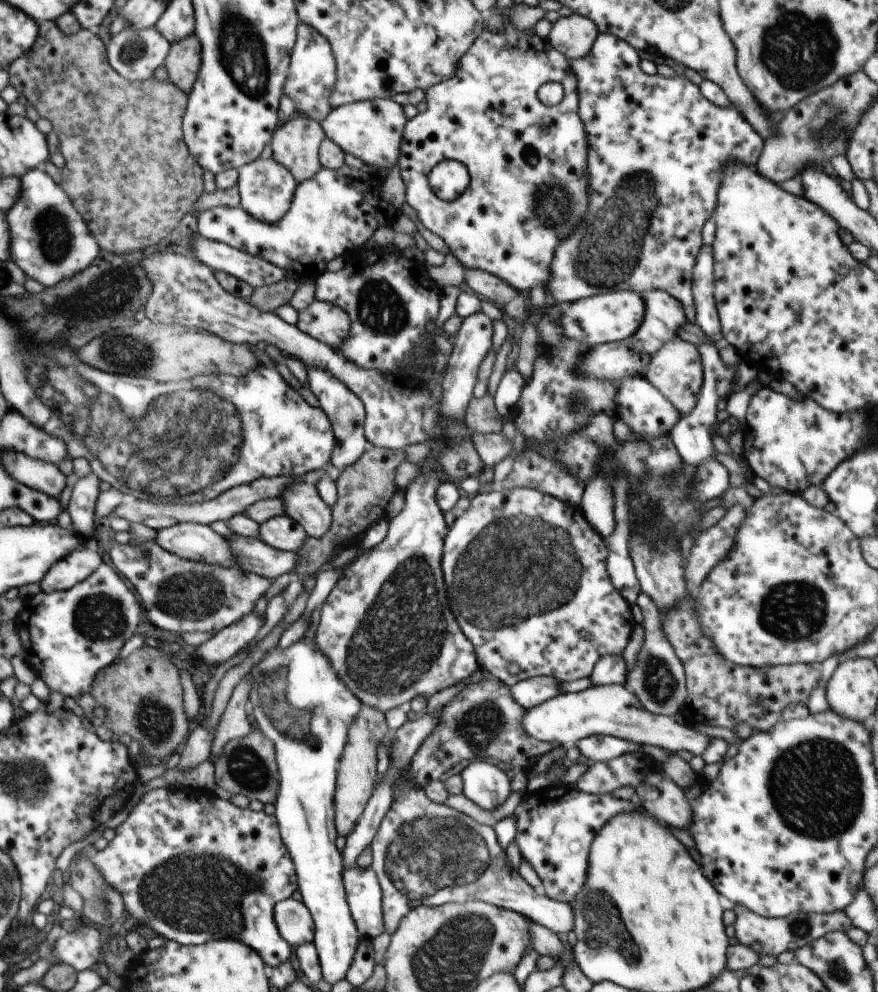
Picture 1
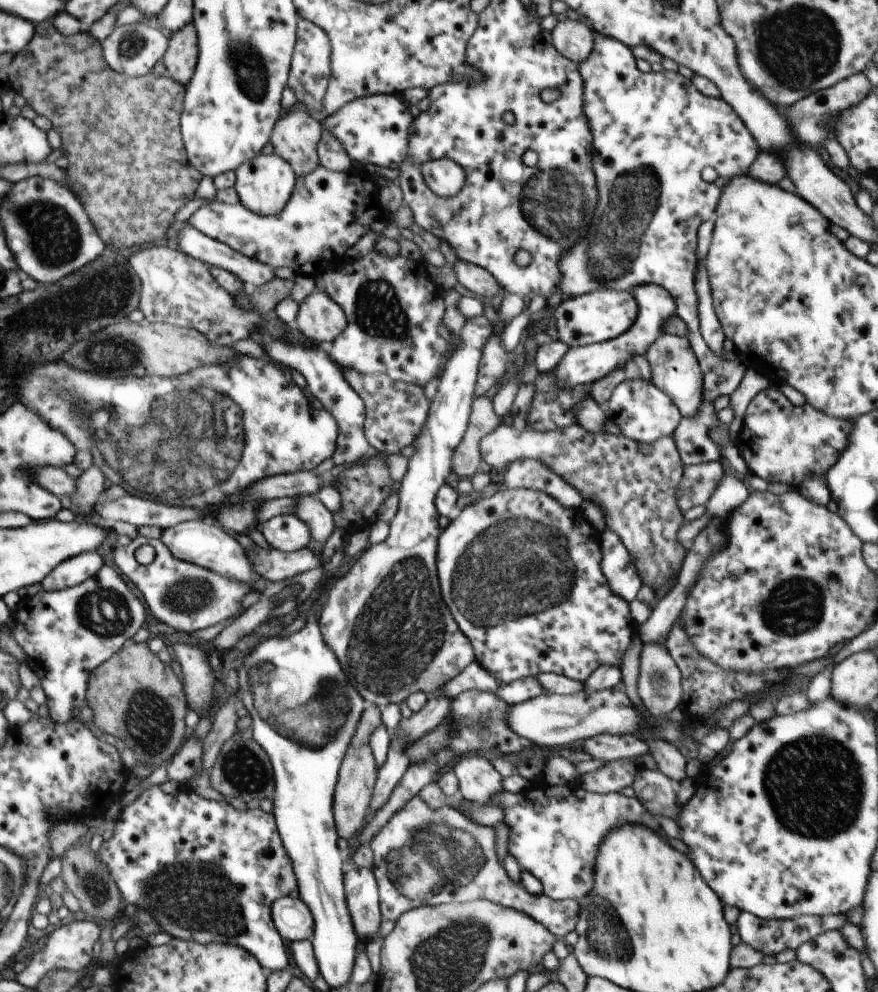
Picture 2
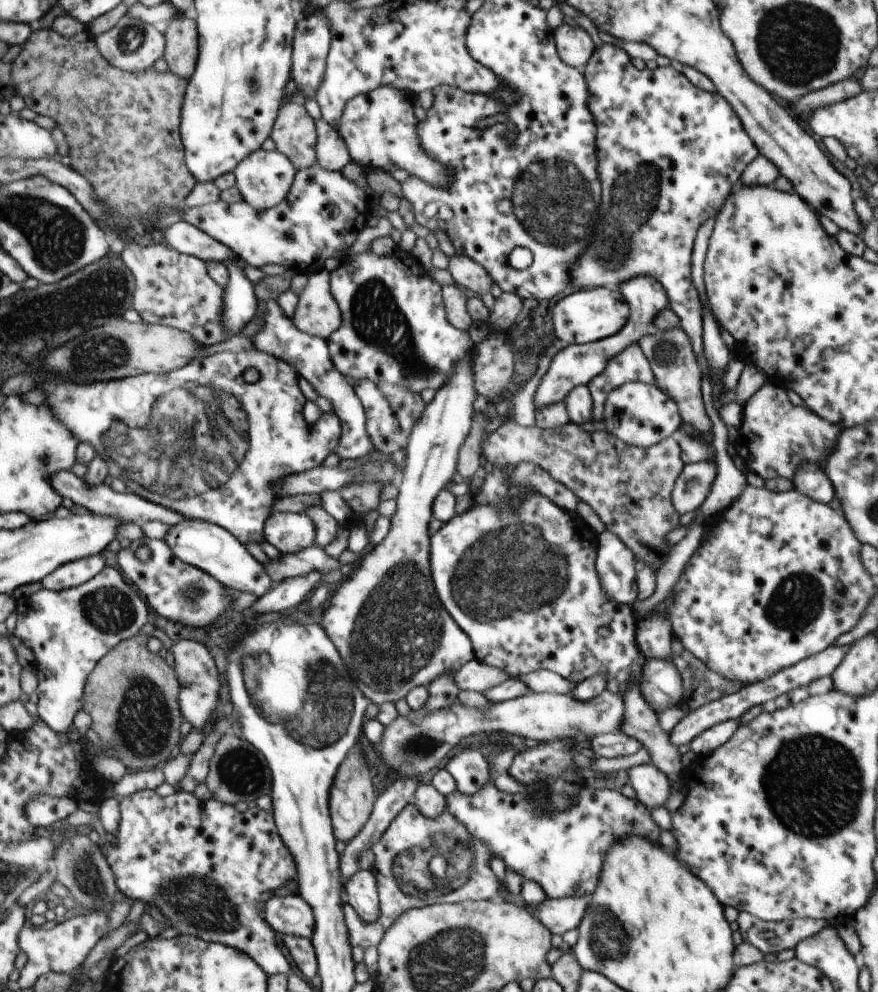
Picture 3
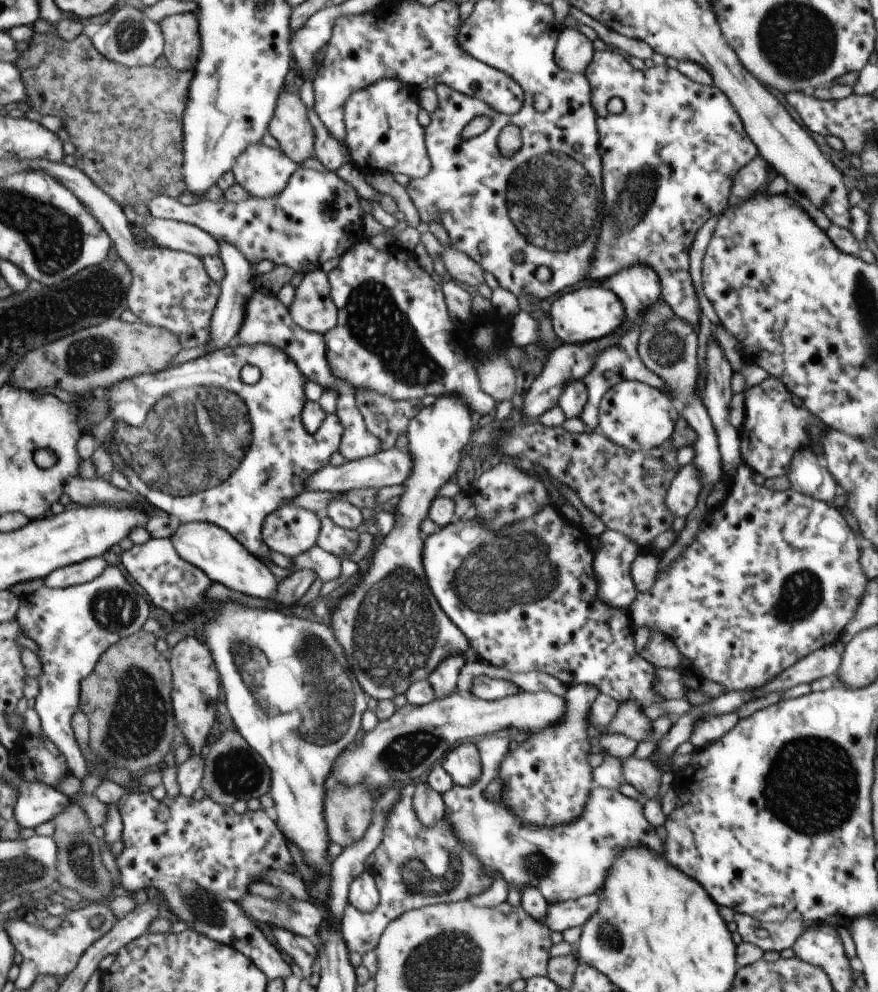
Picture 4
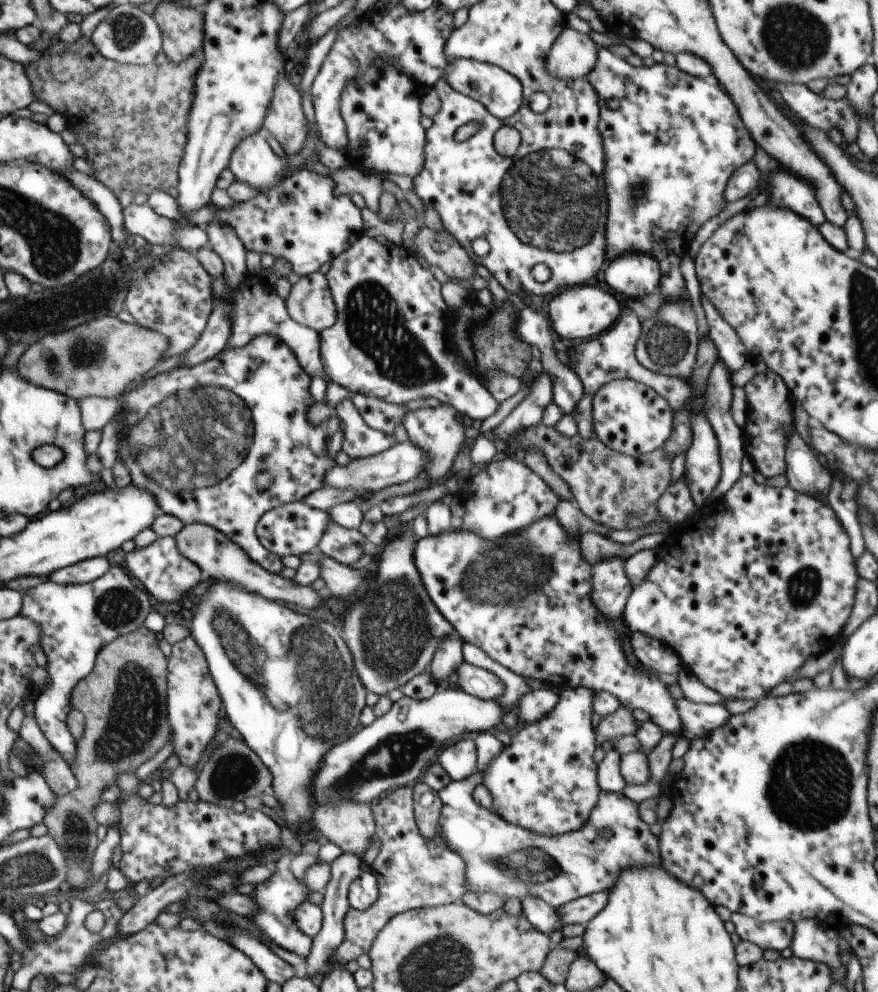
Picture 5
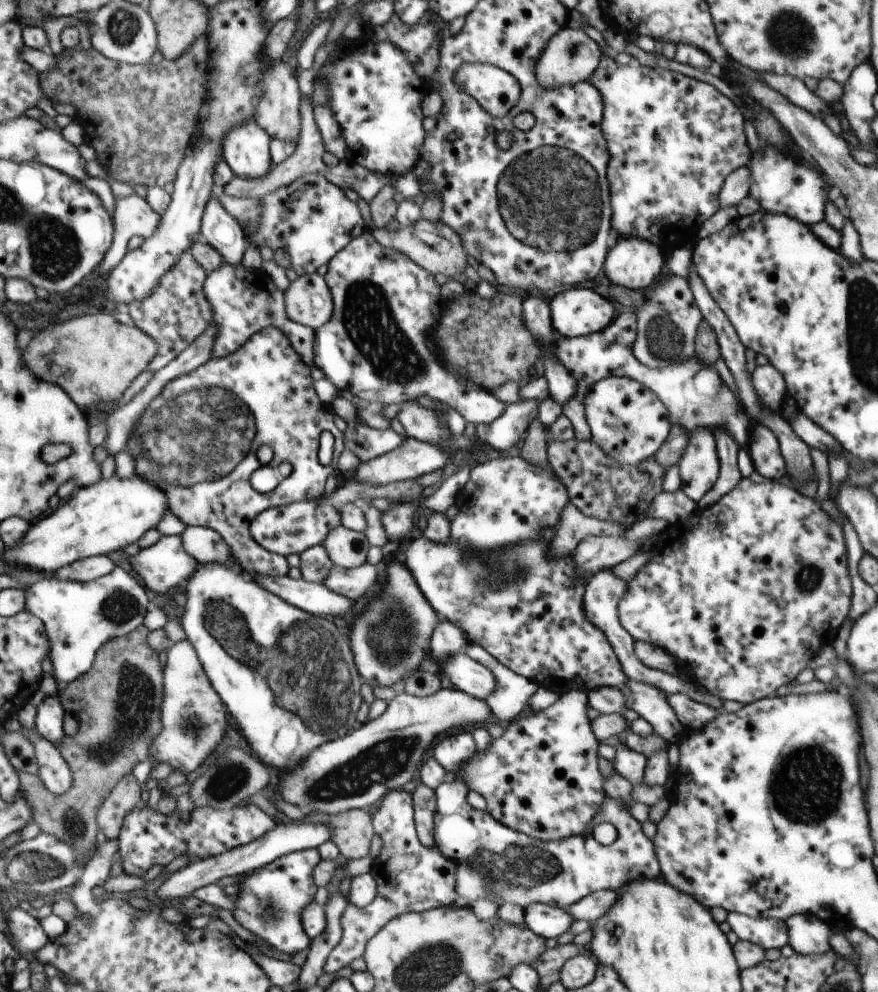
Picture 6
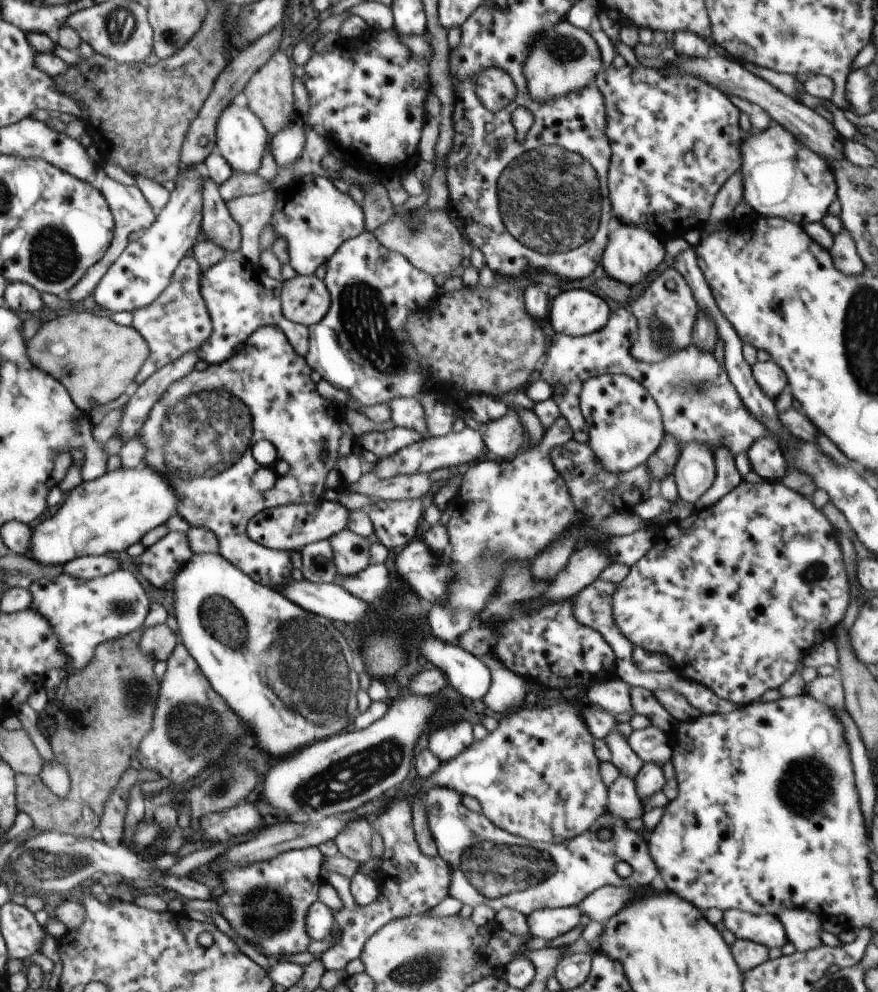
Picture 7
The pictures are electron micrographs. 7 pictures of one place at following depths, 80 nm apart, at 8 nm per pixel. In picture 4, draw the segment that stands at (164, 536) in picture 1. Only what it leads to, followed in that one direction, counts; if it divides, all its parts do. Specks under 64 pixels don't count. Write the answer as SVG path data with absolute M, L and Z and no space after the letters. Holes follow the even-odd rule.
M190 522L181 525L171 540L179 556L199 567L211 581L252 598L271 599L276 596L280 580L226 530L208 522Z

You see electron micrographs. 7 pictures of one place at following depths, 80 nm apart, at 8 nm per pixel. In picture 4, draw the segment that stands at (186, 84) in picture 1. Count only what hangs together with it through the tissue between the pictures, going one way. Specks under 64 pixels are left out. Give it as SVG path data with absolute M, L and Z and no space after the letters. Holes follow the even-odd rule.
M184 12L166 16L160 22L167 45L164 56L175 70L188 70L199 61L202 53L202 32L199 31L199 16Z

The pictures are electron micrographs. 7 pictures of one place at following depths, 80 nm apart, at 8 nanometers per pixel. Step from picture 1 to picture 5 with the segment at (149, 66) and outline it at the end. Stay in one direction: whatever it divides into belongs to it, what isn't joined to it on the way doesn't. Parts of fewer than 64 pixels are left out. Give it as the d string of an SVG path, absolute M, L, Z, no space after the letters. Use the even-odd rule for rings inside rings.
M121 4L112 8L108 16L96 26L91 42L96 51L106 59L130 65L148 65L162 50L161 29L156 26L155 18L136 8L135 4Z

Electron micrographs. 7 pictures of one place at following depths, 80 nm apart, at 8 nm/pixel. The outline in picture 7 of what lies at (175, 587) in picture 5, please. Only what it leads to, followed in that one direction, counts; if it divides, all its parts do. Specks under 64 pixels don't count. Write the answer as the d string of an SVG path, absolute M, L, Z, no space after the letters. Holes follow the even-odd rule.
M170 531L153 546L146 548L135 564L152 586L163 588L164 584L173 582L176 574L183 570L192 559L190 540L184 532Z

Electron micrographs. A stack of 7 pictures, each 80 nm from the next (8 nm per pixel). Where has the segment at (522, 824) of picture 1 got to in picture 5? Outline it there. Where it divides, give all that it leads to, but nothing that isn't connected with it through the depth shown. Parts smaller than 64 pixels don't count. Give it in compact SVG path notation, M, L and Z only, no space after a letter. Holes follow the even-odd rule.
M480 732L474 739L477 751L477 772L464 778L464 780L451 780L438 796L442 802L440 820L438 820L438 833L442 836L444 844L460 854L460 858L466 864L465 874L466 886L468 892L480 897L483 893L496 894L504 902L517 898L520 902L528 896L540 898L552 908L560 908L568 902L572 902L581 897L586 897L595 893L608 893L612 890L616 878L624 870L630 868L640 868L640 866L661 866L660 842L658 837L650 832L649 825L640 818L638 814L638 804L629 800L623 793L616 794L612 792L600 792L600 798L587 824L584 824L580 830L560 834L558 836L540 836L532 830L524 830L520 826L514 826L506 822L492 810L486 810L478 806L472 798L472 792L478 784L482 785L484 770L490 766L490 762L502 752L504 744L494 736L494 733ZM608 828L612 832L610 838L600 838L600 830Z

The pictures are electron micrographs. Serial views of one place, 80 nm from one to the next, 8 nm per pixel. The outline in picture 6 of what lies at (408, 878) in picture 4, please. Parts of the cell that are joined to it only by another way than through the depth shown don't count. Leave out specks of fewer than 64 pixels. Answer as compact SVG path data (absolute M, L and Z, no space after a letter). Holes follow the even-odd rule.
M393 790L390 794L385 794L379 805L372 809L371 821L375 834L381 838L382 843L374 875L377 895L368 906L362 908L349 902L341 916L342 938L336 948L329 952L323 968L326 974L334 974L356 958L363 956L368 940L394 917L402 913L421 913L436 907L450 907L458 898L457 864L451 858L445 857L436 845L427 847L420 842L415 829L410 795L406 790ZM390 866L392 866L392 878L390 878Z

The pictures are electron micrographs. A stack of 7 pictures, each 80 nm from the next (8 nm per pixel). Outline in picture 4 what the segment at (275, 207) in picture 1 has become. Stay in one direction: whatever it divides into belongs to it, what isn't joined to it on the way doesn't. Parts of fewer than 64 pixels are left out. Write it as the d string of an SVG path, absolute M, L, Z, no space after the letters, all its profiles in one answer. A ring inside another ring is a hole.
M262 142L250 144L234 162L231 173L235 177L235 183L240 184L250 197L254 198L272 198L280 194L286 187L292 174L298 170L298 164L294 163L287 155L284 155L279 149L272 149L265 146Z

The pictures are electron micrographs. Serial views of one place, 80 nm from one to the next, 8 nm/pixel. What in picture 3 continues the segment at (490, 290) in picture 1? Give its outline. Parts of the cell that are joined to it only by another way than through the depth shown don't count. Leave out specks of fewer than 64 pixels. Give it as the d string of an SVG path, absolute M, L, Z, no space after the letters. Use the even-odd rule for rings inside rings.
M464 255L451 256L448 269L453 276L454 284L460 284L476 294L483 295L490 292L492 284L495 283L481 264Z

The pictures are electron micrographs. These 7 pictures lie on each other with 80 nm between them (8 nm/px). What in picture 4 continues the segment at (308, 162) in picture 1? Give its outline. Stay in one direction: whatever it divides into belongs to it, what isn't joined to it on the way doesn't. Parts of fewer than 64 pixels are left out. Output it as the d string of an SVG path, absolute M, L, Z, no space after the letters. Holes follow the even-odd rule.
M290 84L280 90L274 116L268 124L268 131L278 142L279 150L297 164L313 157L314 153L315 135L306 108Z

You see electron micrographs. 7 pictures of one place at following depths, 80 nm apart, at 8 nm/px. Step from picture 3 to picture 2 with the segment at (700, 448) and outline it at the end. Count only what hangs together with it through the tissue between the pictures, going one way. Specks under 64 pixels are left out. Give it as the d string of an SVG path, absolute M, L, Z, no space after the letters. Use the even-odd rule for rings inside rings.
M596 35L594 39L592 52L577 65L583 80L583 111L593 136L592 164L599 190L598 206L594 210L596 220L590 222L590 230L584 232L584 238L574 244L574 254L572 248L562 253L557 290L571 297L579 297L600 289L631 292L636 287L655 284L672 295L677 316L686 323L687 339L703 370L704 381L699 409L693 417L681 418L672 438L686 467L721 461L720 448L708 435L708 431L719 422L714 400L720 395L731 395L738 388L746 366L741 359L729 361L713 353L699 331L698 297L695 291L697 232L702 222L712 218L723 186L733 176L748 174L761 150L744 121L724 99L704 96L690 79L677 72L644 73L636 67L631 47L604 35ZM706 166L718 172L713 182L702 178L702 170Z

